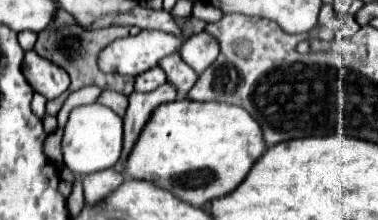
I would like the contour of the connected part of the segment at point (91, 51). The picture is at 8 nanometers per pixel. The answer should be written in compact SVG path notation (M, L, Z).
M73 24L73 26L61 26L61 28L51 28L49 26L45 32L39 32L39 40L37 40L37 44L35 44L33 50L39 56L43 56L49 62L53 62L59 68L63 68L69 74L69 78L71 78L71 86L67 88L67 92L63 92L59 98L47 102L47 114L55 116L59 112L59 108L63 106L65 98L71 92L75 92L75 90L79 90L83 86L91 86L91 84L95 84L95 86L99 86L103 90L115 90L115 92L121 92L121 94L129 96L133 92L133 82L117 82L115 74L101 72L99 66L97 66L97 58L99 58L99 52L109 42L113 42L117 38L125 38L125 36L135 36L139 32L141 30L137 26L109 26L109 28L99 28L99 30L87 30L87 28L77 26L77 24Z

